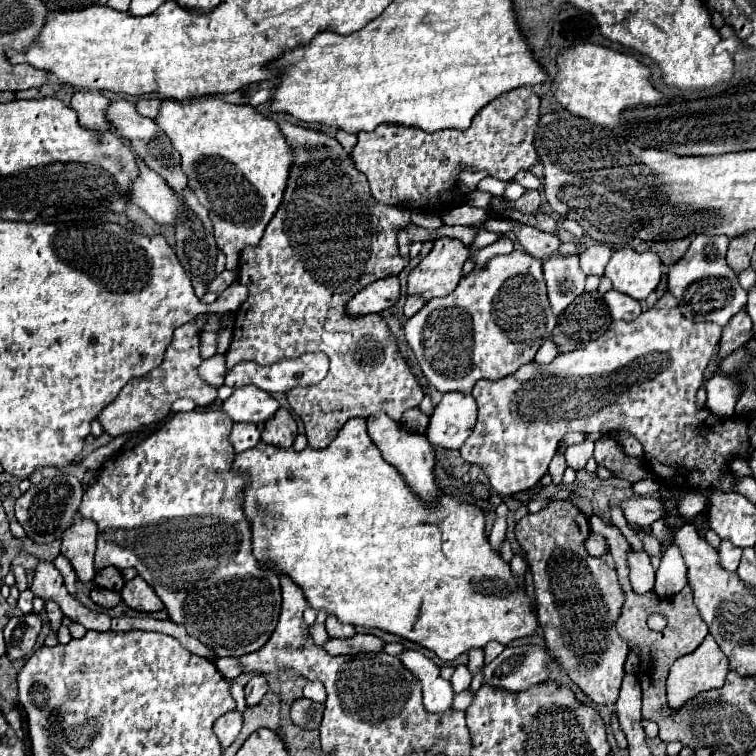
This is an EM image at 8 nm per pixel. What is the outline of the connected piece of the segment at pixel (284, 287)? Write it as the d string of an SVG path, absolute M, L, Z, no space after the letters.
M279 123L287 143L295 151L291 167L291 179L285 191L285 199L267 225L263 239L255 247L245 247L239 259L239 281L247 285L249 297L239 307L233 327L233 341L225 353L227 371L241 361L253 361L259 365L273 365L281 359L293 359L307 351L323 351L329 361L329 375L311 387L295 387L285 395L295 395L295 413L305 423L305 435L309 447L325 449L347 423L347 419L367 419L378 411L385 411L391 419L399 421L405 409L417 407L425 397L411 367L399 353L397 339L391 335L387 323L380 314L351 317L345 311L347 299L353 299L363 287L377 279L399 275L409 259L399 255L398 232L411 223L409 209L391 207L379 203L369 193L369 183L359 173L345 149L337 139L327 133L295 127L291 123Z

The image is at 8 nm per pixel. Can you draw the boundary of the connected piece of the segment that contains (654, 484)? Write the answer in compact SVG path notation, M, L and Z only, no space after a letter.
M652 478L635 481L635 483L633 483L633 491L639 493L640 496L658 491L660 487L661 483Z

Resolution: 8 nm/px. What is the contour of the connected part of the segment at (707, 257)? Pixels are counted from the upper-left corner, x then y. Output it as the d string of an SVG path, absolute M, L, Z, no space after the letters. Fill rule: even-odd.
M697 235L691 241L685 255L675 265L671 265L669 275L667 275L669 291L679 301L679 309L683 311L683 315L687 319L691 319L691 321L707 319L707 321L713 321L713 323L725 327L727 321L731 319L731 315L745 309L747 291L739 285L737 273L725 261L727 245L729 245L727 235L717 235L717 237ZM711 245L713 245L713 255L709 249Z

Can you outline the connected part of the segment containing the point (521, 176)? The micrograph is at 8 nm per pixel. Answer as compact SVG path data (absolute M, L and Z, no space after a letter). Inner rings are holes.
M519 171L513 179L517 183L521 183L525 189L539 189L539 185L541 185L541 179L535 177L531 171Z

